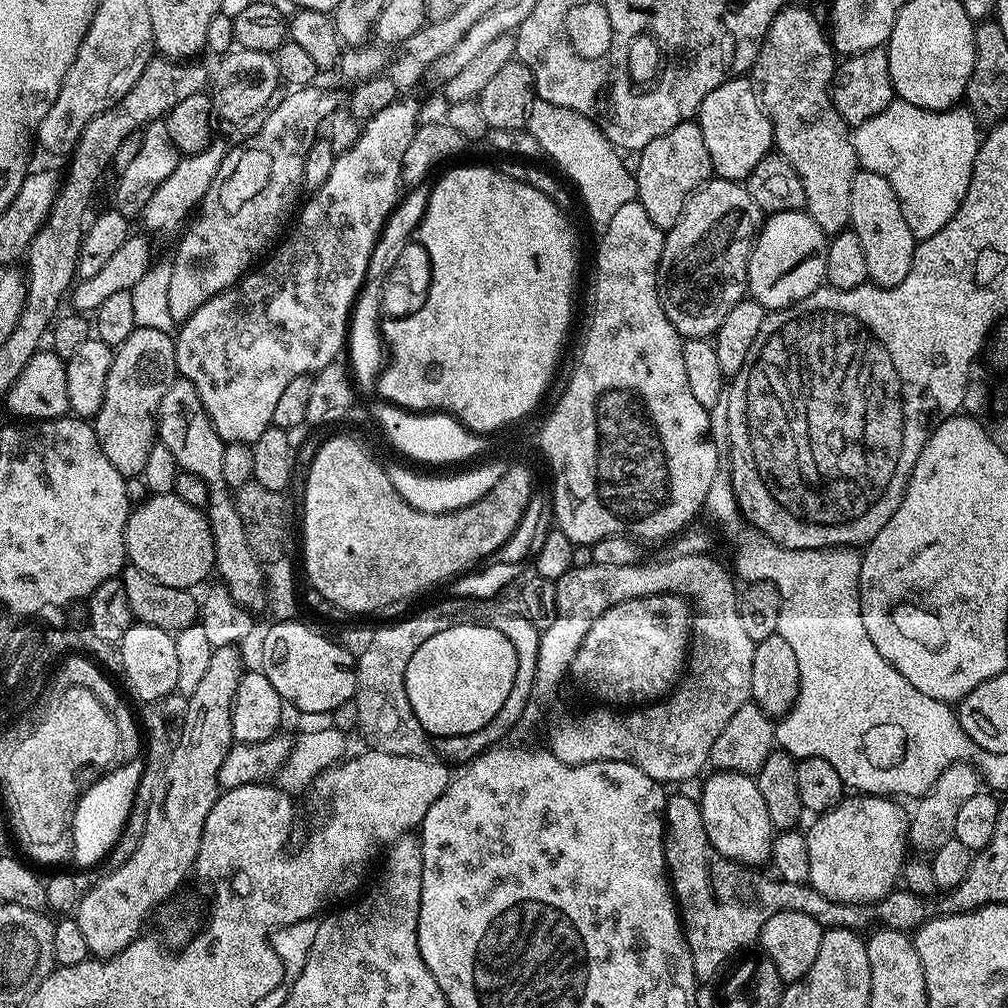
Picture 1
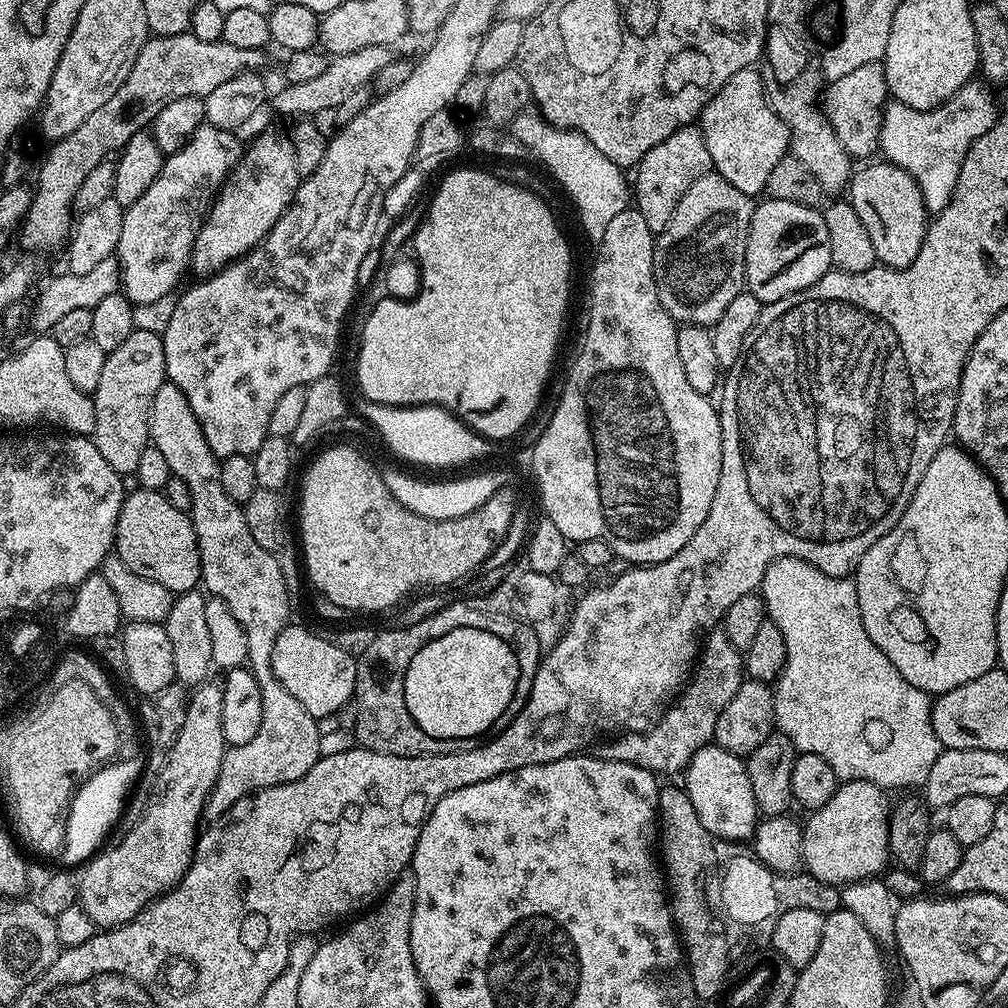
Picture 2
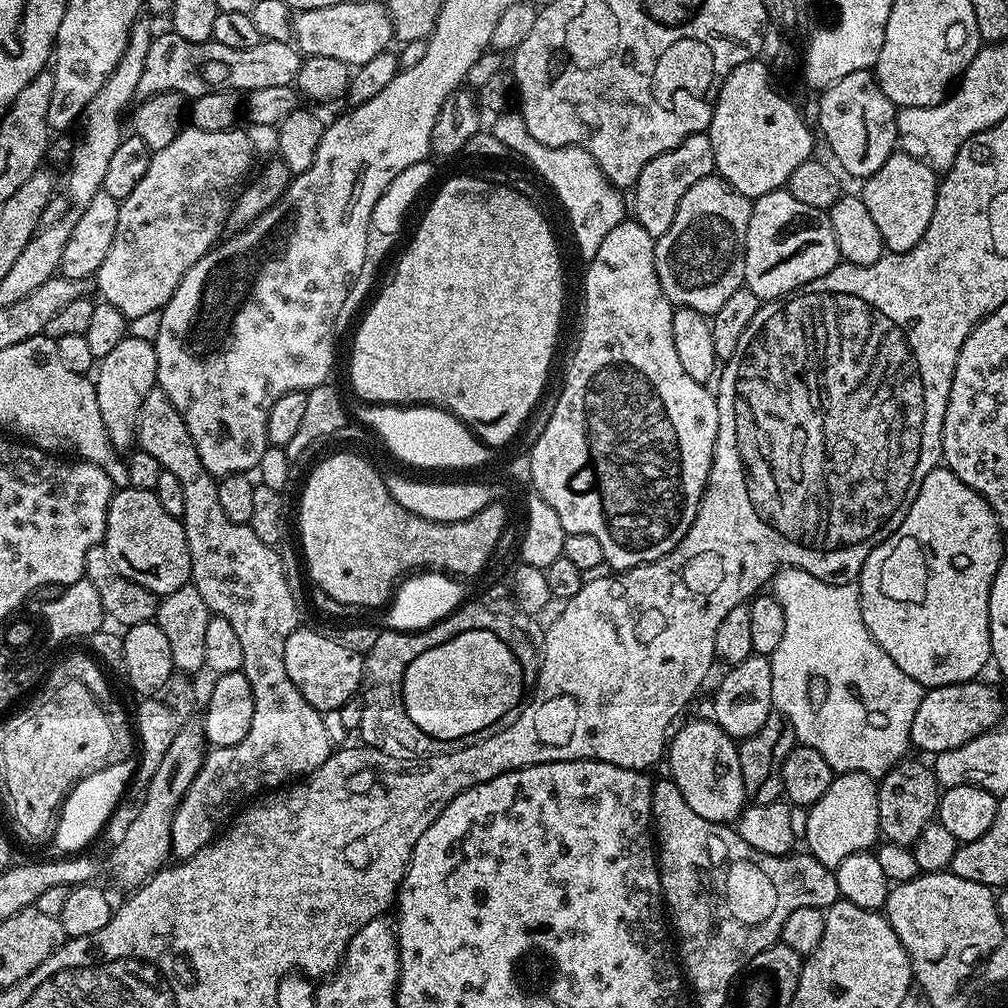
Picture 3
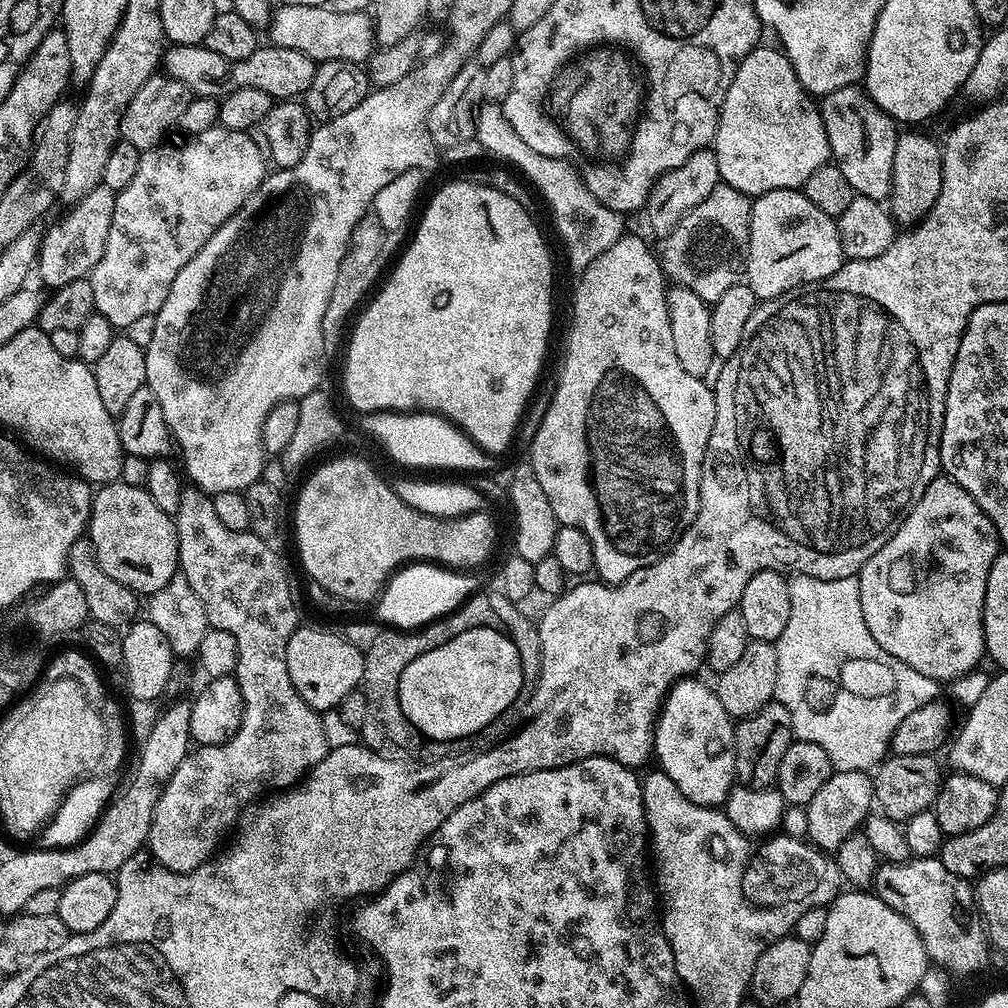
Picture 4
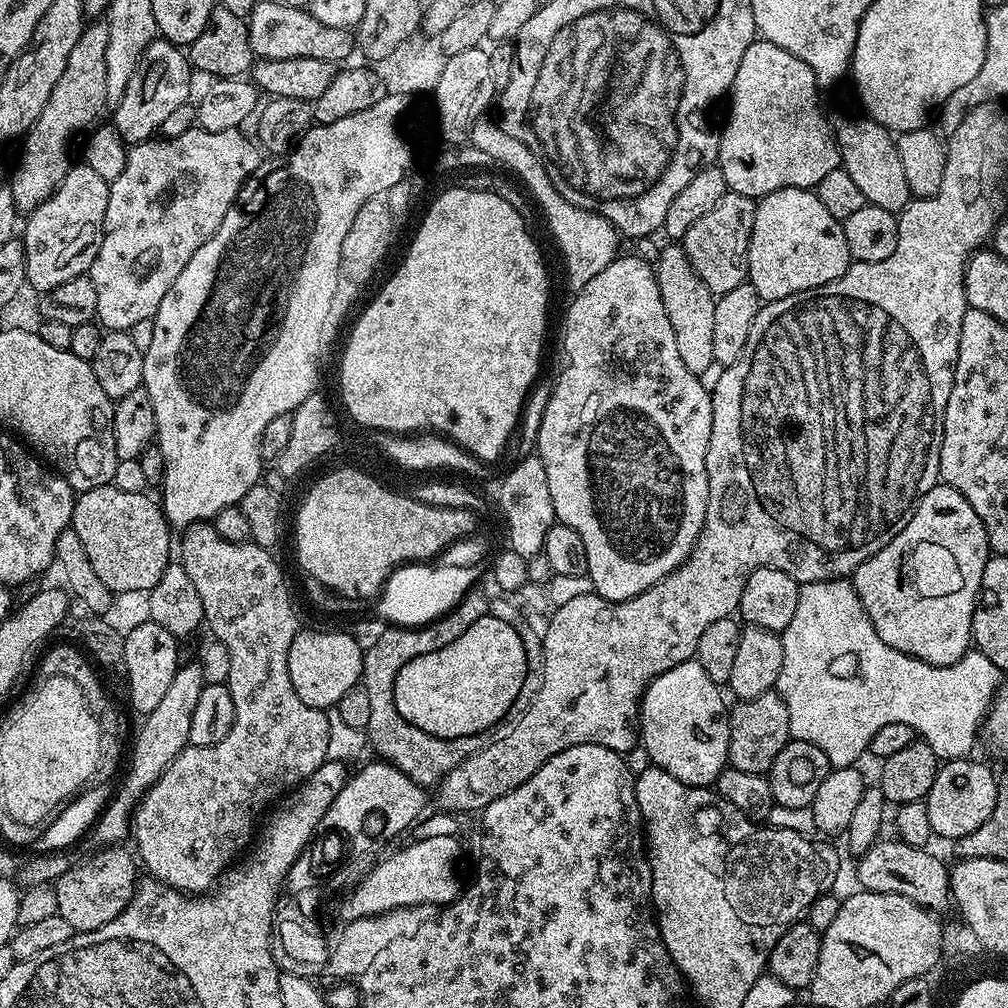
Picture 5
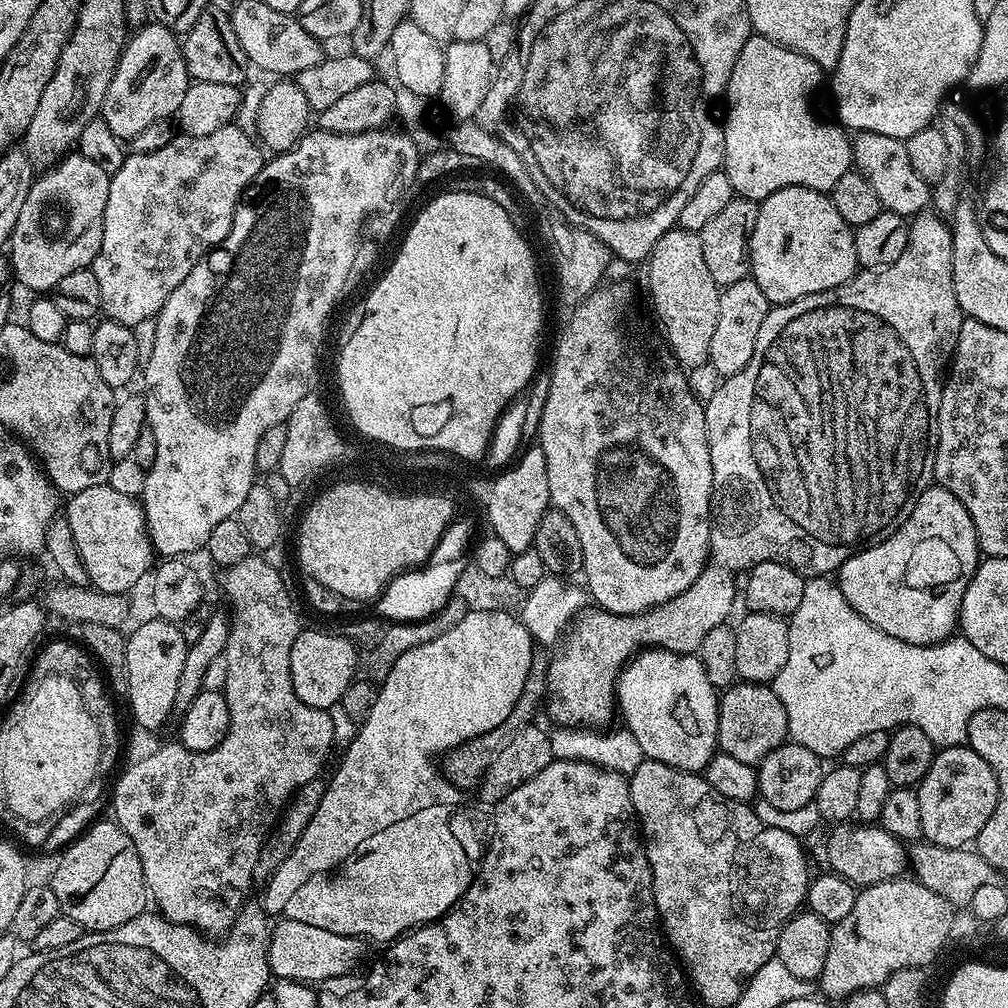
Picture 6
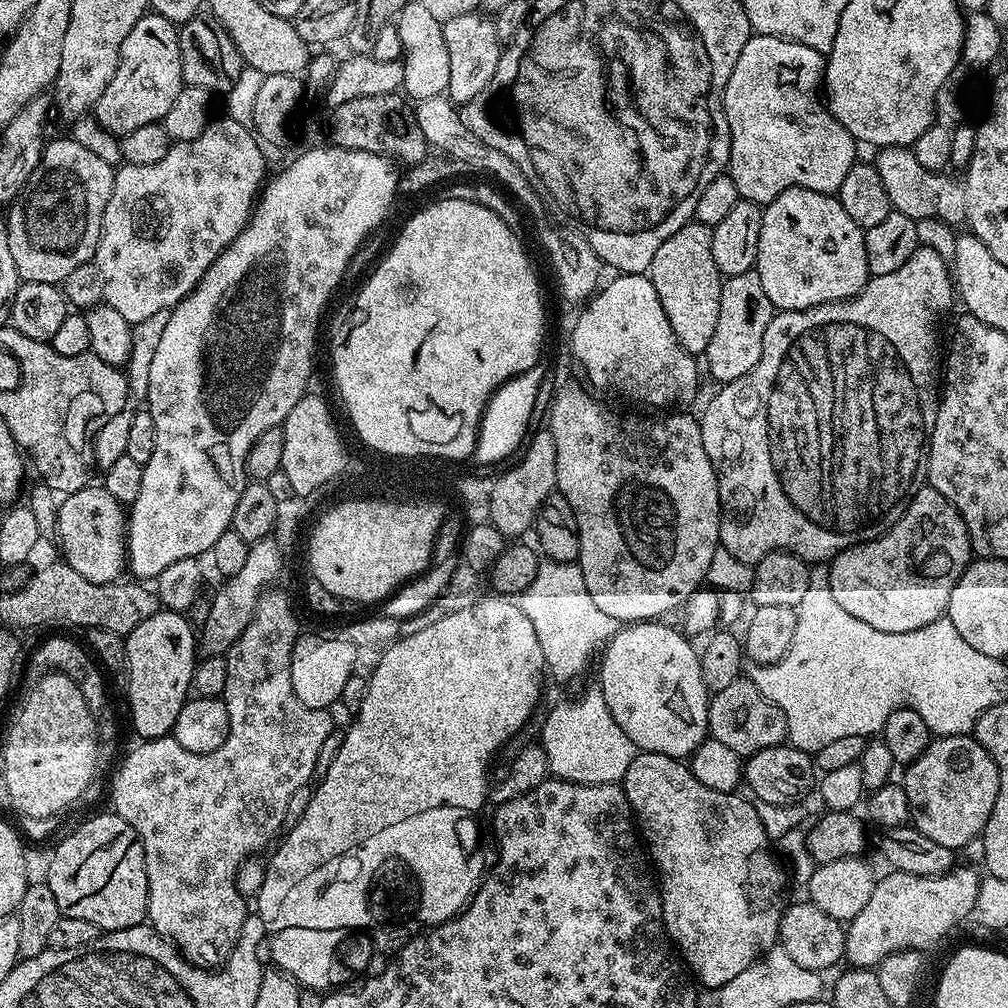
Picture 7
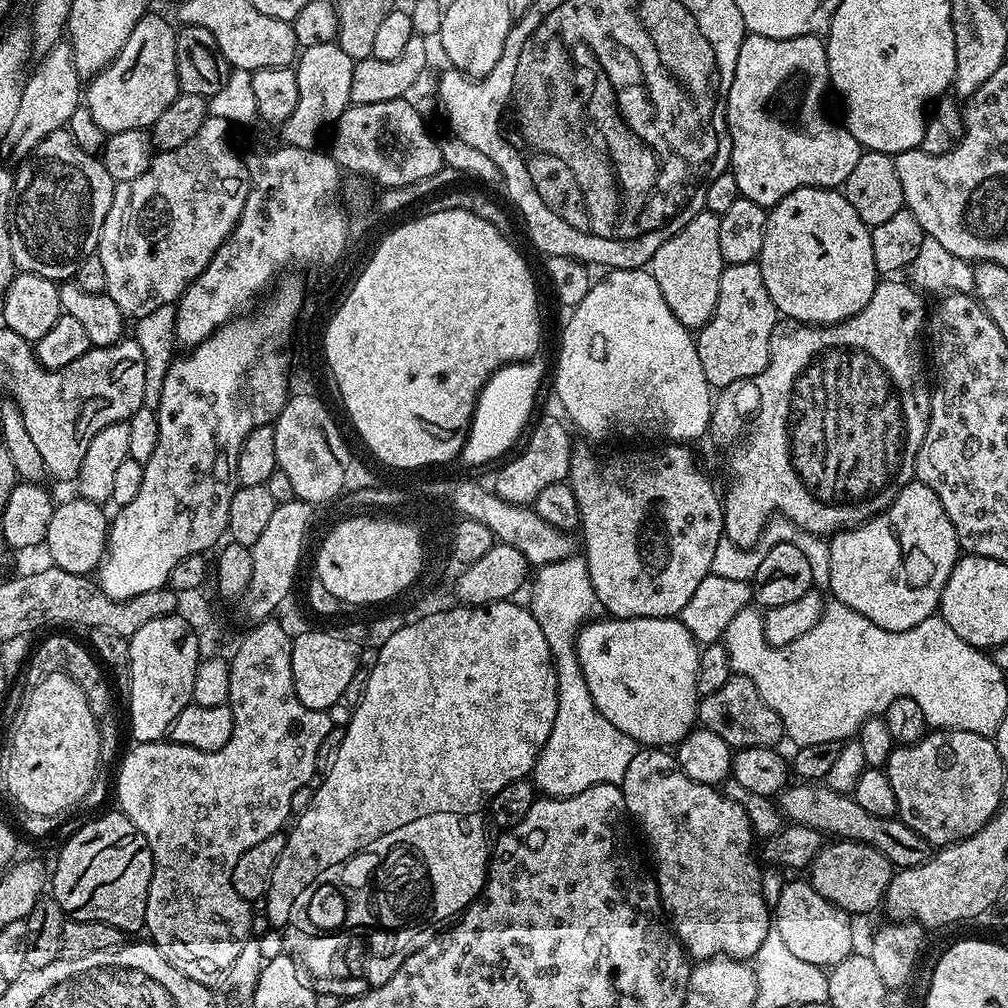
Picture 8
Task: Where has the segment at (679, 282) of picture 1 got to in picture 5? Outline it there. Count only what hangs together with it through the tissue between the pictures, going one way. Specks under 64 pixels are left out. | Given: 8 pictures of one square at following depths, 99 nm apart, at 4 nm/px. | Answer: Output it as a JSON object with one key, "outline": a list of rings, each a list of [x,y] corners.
{"outline":[[[729,190],[710,214],[702,214],[702,218],[686,230],[682,241],[686,258],[690,266],[694,266],[698,278],[702,278],[714,294],[734,290],[734,286],[742,286],[748,279],[748,243],[756,205],[753,197]]]}

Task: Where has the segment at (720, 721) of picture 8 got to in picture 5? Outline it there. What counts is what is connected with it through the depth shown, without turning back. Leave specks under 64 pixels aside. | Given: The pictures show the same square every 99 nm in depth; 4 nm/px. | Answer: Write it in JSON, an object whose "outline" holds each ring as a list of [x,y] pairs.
{"outline":[[[773,690],[766,694],[758,694],[749,700],[741,700],[733,703],[728,718],[730,722],[730,750],[728,751],[728,764],[738,770],[746,770],[746,774],[765,775],[774,766],[774,758],[790,739],[790,714],[786,702],[782,702],[779,692]]]}

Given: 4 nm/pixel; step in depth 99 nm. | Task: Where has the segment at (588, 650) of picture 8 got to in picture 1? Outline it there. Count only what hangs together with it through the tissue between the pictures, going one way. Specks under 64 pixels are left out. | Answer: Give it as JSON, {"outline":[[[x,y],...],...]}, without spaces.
{"outline":[[[741,772],[711,773],[713,776],[704,784],[698,795],[698,807],[702,822],[714,850],[727,860],[745,866],[764,866],[769,863],[772,854],[774,829],[770,814],[766,814],[766,801],[758,791],[755,779],[743,776]]]}

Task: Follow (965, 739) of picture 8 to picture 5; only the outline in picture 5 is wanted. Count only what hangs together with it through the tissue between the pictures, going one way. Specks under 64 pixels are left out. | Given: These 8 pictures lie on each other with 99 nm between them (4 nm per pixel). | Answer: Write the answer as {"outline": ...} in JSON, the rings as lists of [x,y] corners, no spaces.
{"outline":[[[976,758],[945,760],[937,767],[934,786],[930,786],[926,797],[926,814],[930,816],[933,837],[955,842],[966,834],[974,834],[978,826],[994,814],[996,799],[1000,793],[998,776]]]}

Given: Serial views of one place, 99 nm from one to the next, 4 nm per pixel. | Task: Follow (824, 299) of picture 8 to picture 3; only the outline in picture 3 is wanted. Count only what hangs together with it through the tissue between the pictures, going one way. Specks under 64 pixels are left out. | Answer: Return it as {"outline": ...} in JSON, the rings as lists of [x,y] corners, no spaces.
{"outline":[[[777,190],[752,200],[744,247],[744,283],[761,302],[779,300],[789,292],[797,292],[802,286],[830,274],[830,270],[834,270],[839,263],[838,242],[834,242],[834,230],[825,209],[798,202],[798,198],[791,196],[787,190]]]}

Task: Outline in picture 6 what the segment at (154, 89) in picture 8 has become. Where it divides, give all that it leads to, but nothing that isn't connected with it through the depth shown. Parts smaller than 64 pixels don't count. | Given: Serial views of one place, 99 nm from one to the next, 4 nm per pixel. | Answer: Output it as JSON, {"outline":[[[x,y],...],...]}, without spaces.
{"outline":[[[155,22],[145,23],[129,35],[120,53],[100,116],[120,141],[131,142],[144,127],[175,117],[178,102],[182,102],[189,83],[184,50],[177,33]]]}

